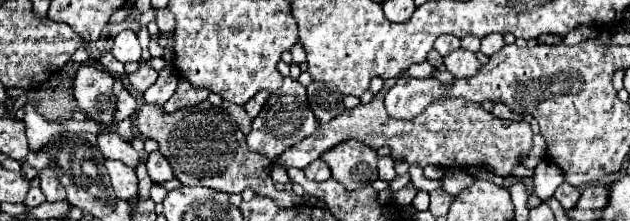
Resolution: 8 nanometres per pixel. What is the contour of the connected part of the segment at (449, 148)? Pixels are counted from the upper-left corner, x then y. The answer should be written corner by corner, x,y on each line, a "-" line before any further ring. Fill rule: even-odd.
397,79
384,80
384,87
368,105
358,105
354,109
346,109
342,115
334,117
328,123
320,123
318,131
298,145
290,147
280,155
280,161
288,167
304,169
322,153
332,149
334,145
356,139
372,149
388,145
392,149
392,159
406,159
408,163
440,165
440,167
470,167
470,165
488,165
496,175
510,175
512,167
518,165
520,153
528,153
532,147
532,129
524,121
504,121
492,117
488,111
480,107
480,103
464,101
464,99
438,99
414,119
394,119
386,115
384,95
396,83

